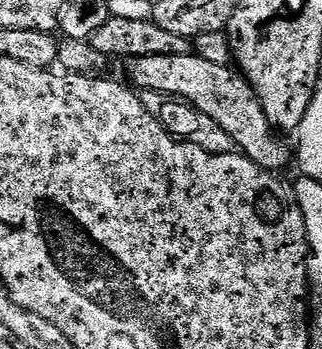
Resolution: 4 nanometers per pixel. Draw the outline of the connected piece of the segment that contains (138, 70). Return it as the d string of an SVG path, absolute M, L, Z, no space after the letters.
M195 52L171 54L170 56L142 56L131 59L127 66L129 78L127 81L137 91L153 90L169 99L179 100L192 106L195 110L206 112L206 116L210 116L210 120L214 120L214 124L218 124L218 128L224 129L232 137L236 150L264 170L280 172L280 169L290 162L289 147L287 150L276 139L277 131L270 124L270 120L266 120L266 112L262 112L262 104L258 100L254 88L244 79L243 74L237 72L232 66L223 66L222 64L213 64L211 60L202 60L202 56L198 56Z

